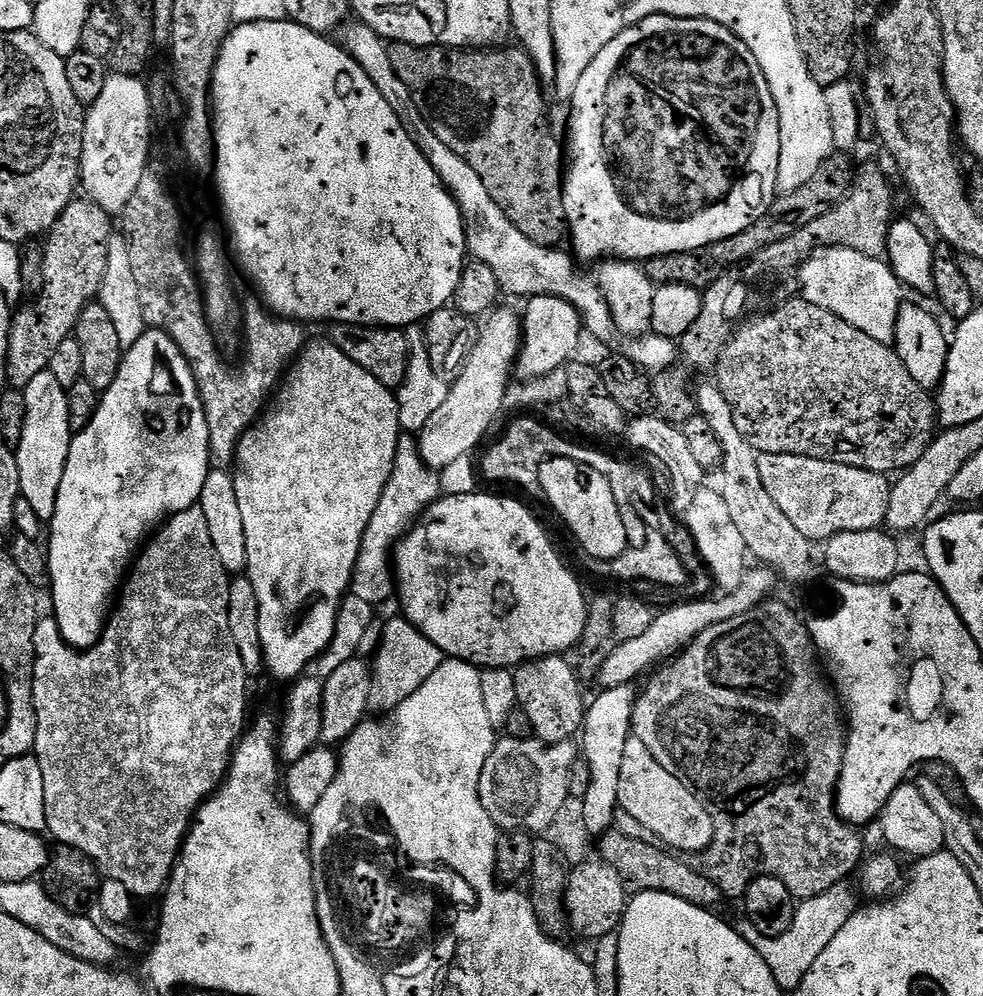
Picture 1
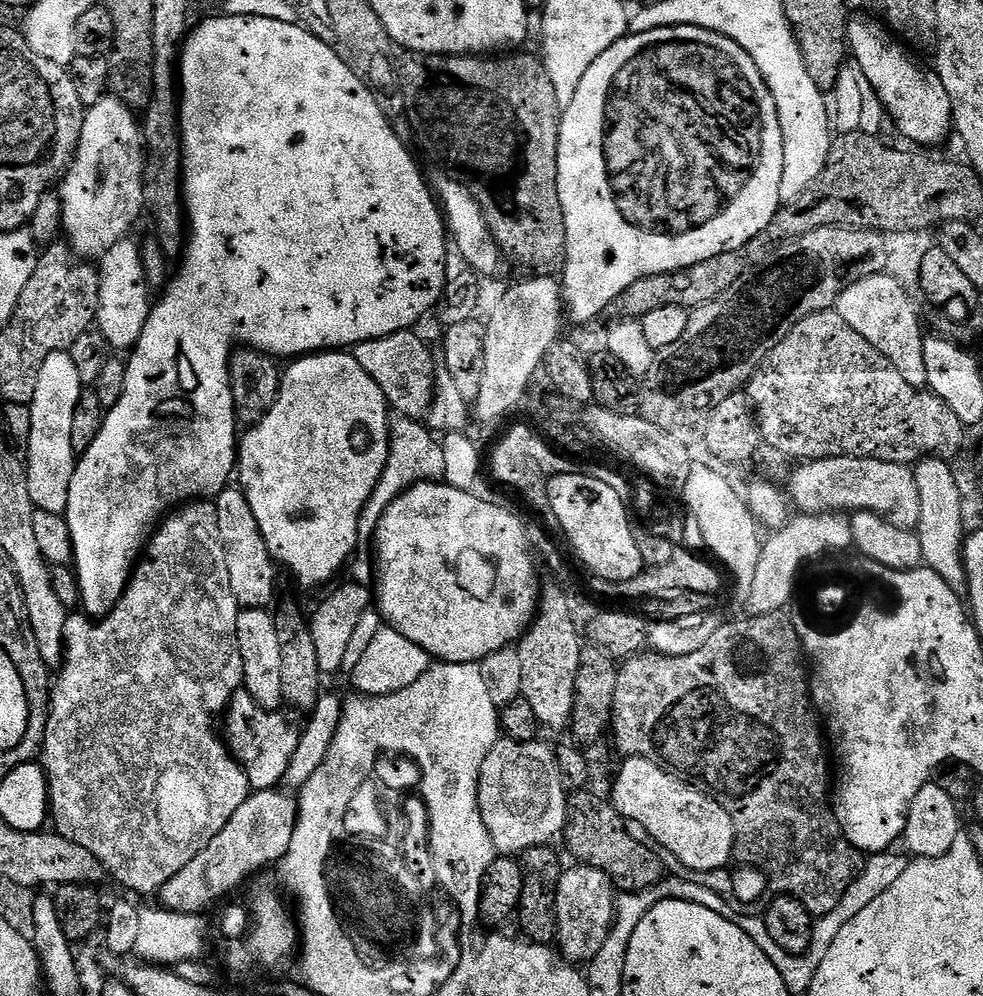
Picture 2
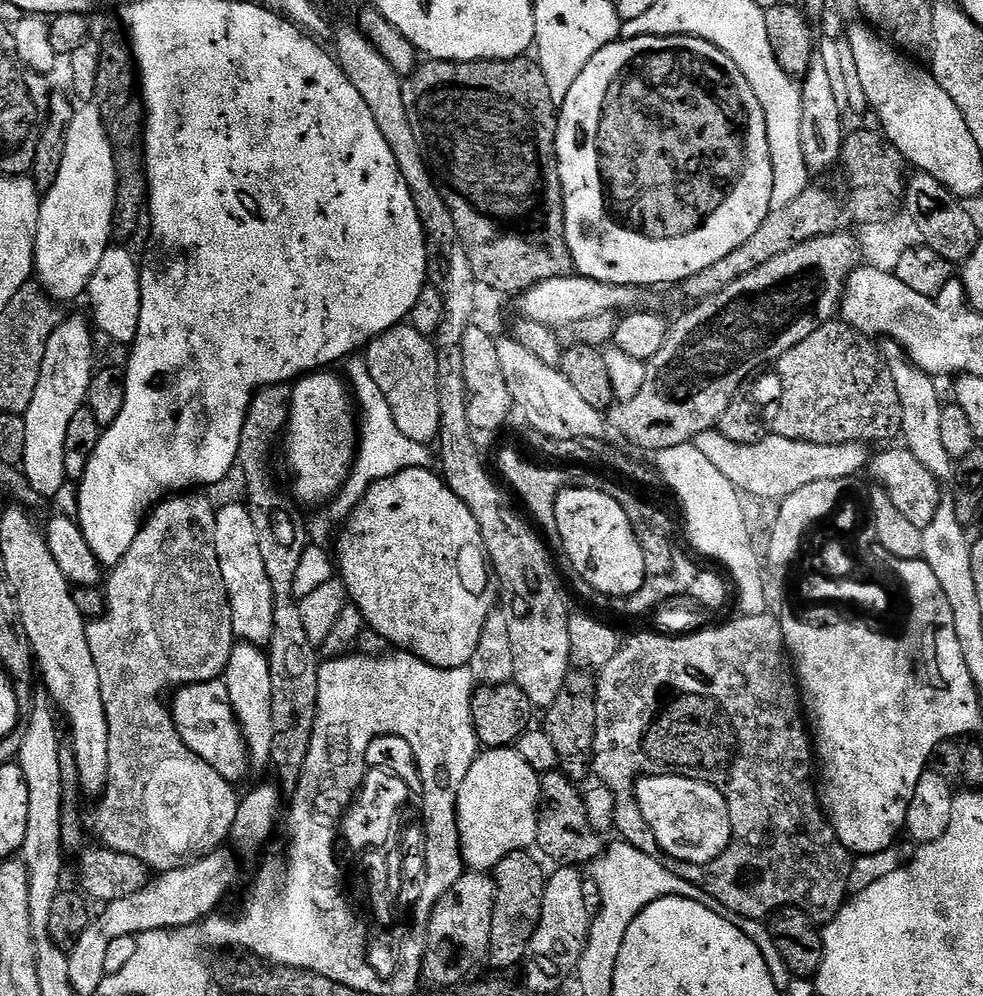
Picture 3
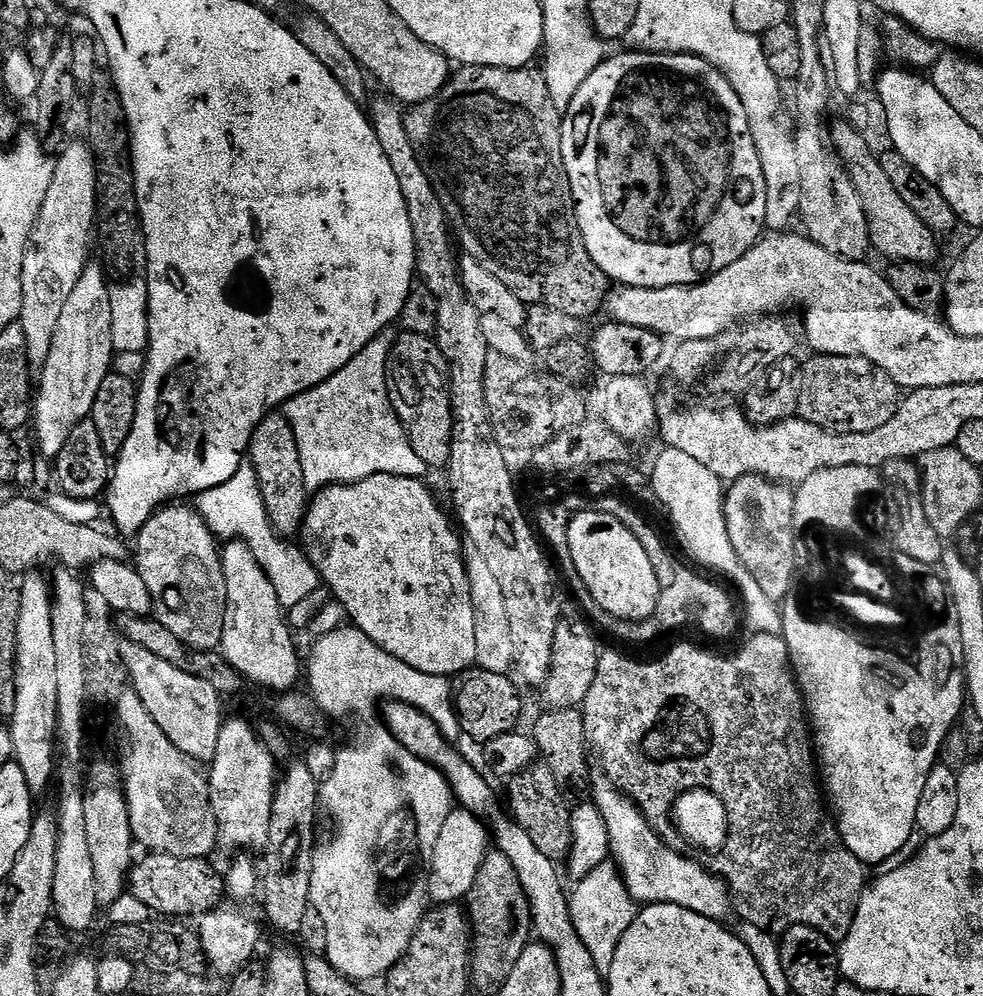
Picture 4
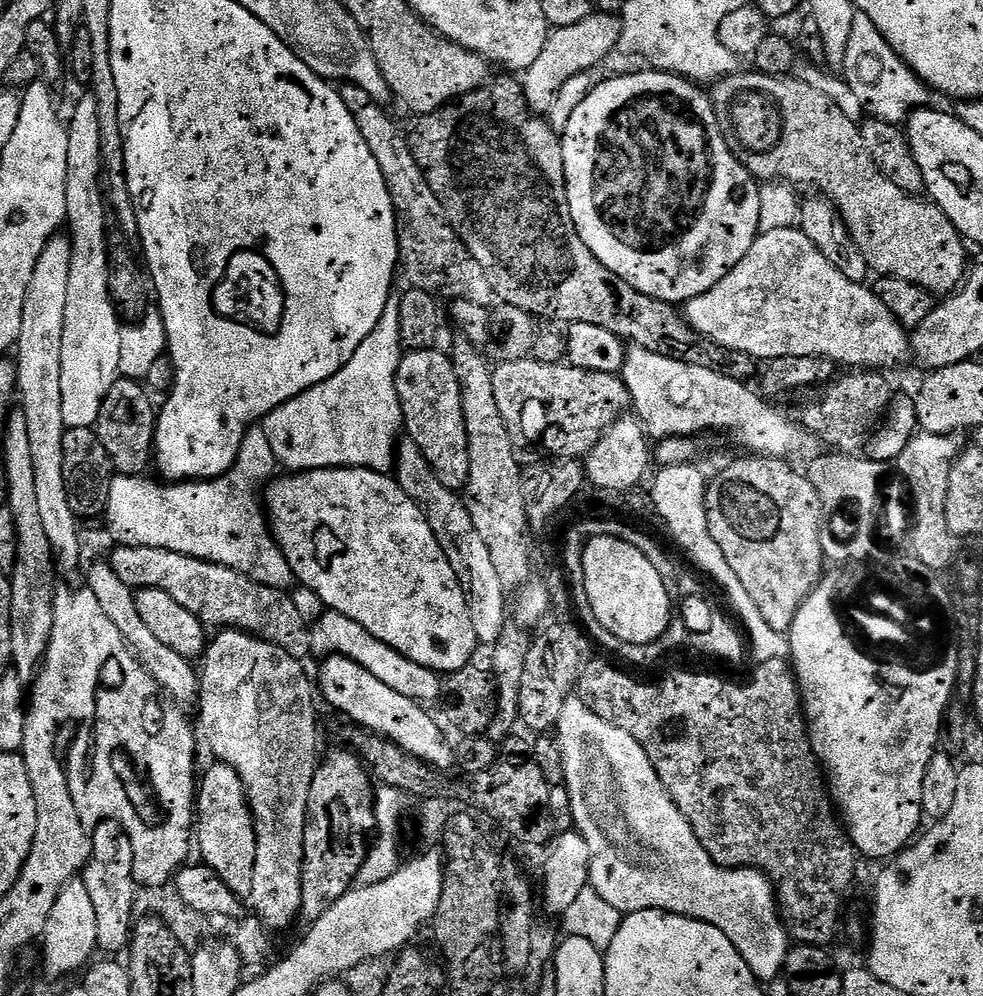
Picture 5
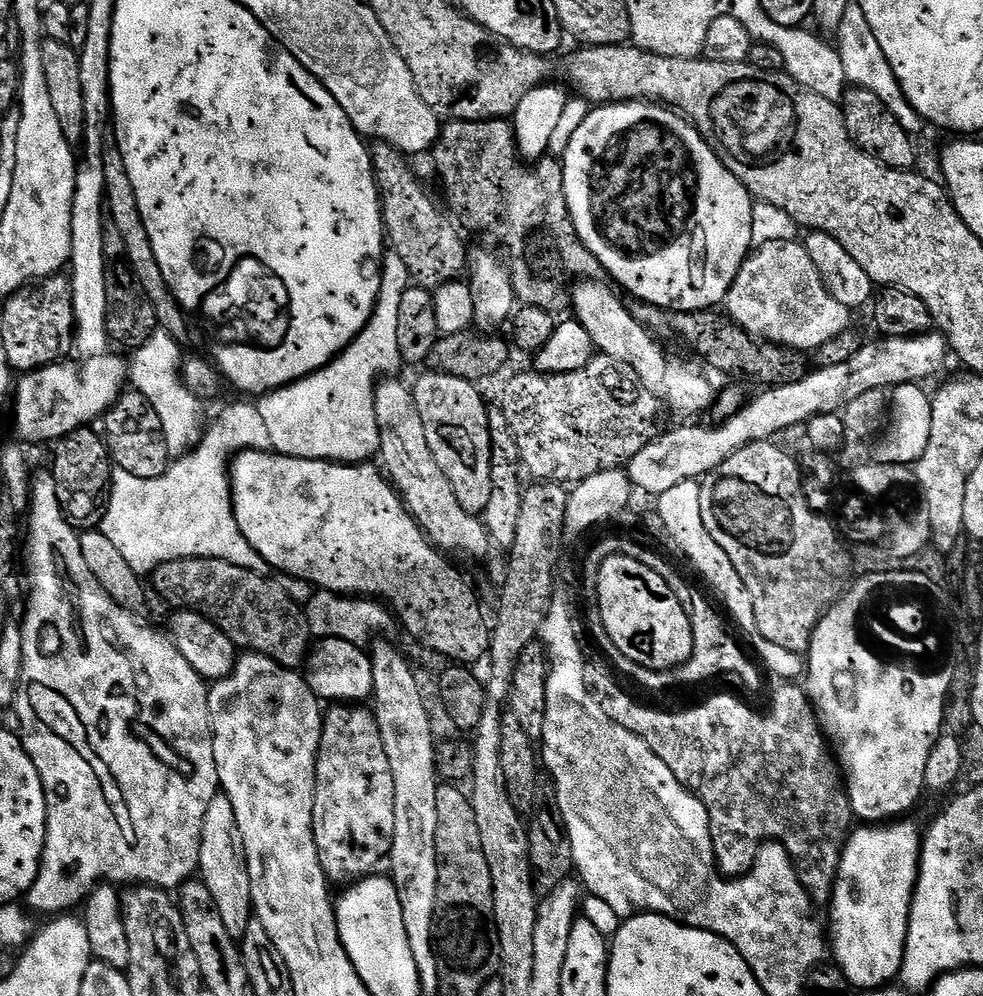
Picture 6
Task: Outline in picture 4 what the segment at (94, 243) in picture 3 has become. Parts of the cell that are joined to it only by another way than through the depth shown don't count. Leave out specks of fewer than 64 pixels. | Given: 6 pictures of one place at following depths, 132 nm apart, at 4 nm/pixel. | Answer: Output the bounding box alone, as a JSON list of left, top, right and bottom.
[19,143,98,369]

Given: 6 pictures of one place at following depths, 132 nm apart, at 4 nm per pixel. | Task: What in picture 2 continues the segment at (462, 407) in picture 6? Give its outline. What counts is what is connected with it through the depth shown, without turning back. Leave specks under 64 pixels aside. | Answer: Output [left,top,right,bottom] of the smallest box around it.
[354,330,435,422]

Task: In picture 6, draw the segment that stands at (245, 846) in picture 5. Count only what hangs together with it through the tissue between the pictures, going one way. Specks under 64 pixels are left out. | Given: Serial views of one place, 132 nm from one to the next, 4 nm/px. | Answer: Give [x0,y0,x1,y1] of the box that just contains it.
[199,794,254,938]

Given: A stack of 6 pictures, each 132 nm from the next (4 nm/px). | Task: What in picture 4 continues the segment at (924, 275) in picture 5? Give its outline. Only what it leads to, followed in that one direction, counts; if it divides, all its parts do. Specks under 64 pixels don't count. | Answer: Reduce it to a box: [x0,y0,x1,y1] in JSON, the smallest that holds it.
[830,122,937,265]

